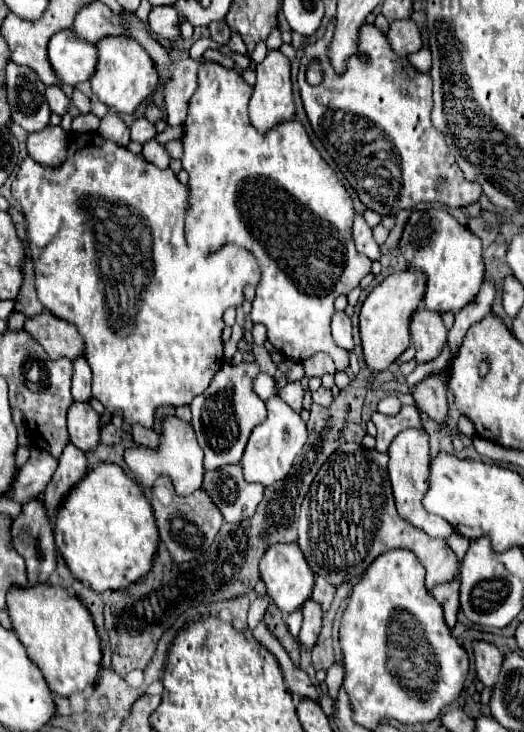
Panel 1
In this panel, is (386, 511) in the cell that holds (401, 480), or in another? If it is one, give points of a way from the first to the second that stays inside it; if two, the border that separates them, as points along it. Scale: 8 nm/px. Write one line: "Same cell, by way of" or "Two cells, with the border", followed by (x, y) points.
Two cells, with the border (387, 455), (389, 456), (387, 469), (398, 514), (404, 520), (427, 532), (431, 537), (447, 540)

